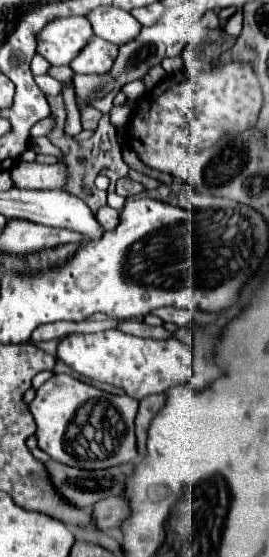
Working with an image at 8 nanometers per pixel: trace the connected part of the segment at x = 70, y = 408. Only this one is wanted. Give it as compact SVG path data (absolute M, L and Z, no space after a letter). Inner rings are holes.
M54 374L30 402L36 420L38 448L52 460L82 470L104 470L138 458L134 418L138 402L126 394L114 396L68 374Z

